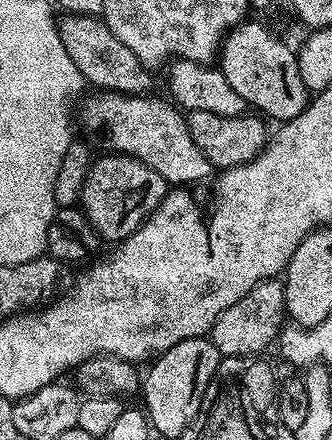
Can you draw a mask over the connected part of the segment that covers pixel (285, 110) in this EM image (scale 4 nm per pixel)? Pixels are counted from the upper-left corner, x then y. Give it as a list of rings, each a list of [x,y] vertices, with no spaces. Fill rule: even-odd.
[[[252,20],[242,22],[225,35],[218,51],[217,66],[248,107],[268,119],[279,120],[278,123],[284,124],[299,116],[311,101],[311,92],[299,74],[296,51]]]

